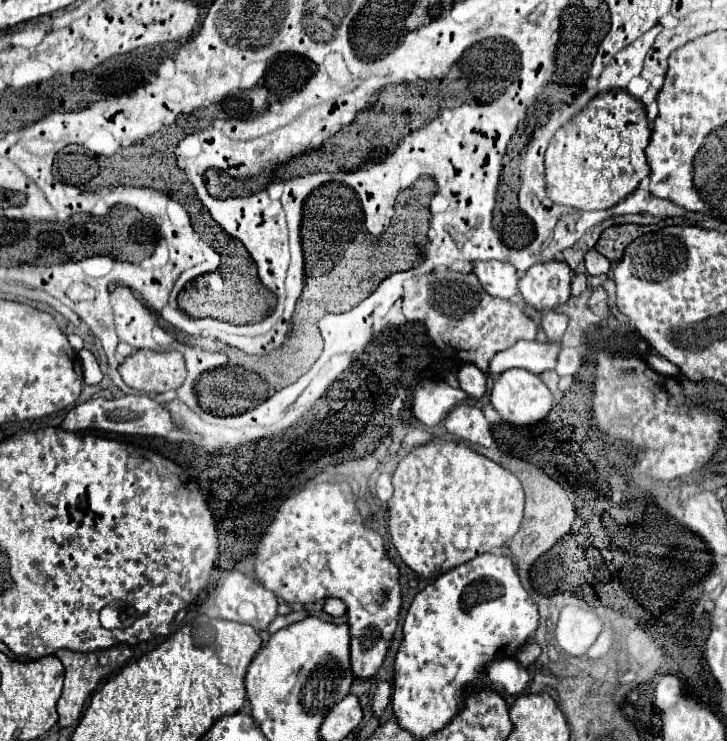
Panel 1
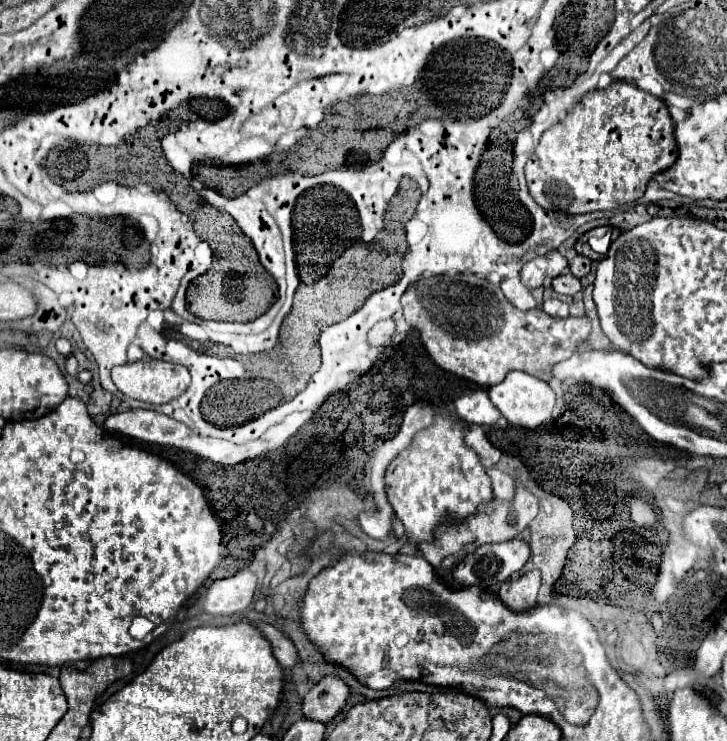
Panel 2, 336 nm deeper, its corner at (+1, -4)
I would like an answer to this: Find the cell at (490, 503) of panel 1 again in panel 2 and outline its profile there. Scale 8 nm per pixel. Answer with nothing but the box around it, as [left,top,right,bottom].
[386,412,494,546]

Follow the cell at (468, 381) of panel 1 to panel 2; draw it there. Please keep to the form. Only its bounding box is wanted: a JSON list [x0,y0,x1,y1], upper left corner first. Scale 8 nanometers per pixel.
[454,390,500,424]

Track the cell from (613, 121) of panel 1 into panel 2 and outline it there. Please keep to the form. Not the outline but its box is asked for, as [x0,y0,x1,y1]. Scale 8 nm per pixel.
[526,80,676,214]

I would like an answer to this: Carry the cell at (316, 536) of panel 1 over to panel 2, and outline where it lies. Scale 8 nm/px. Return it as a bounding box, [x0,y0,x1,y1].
[302,674,350,722]

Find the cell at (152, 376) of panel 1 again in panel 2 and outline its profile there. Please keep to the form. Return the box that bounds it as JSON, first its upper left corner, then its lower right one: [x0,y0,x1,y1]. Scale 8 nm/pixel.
[112,358,190,404]

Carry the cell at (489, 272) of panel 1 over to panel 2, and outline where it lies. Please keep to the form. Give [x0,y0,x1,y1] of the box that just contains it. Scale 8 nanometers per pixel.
[500,276,536,310]

